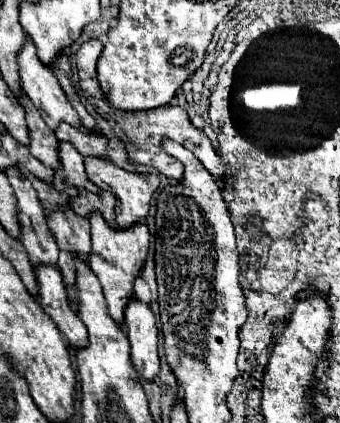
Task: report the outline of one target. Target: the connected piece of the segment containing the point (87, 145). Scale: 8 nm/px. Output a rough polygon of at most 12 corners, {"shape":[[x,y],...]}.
{"shape":[[61,124],[55,136],[81,154],[107,158],[107,138]]}

